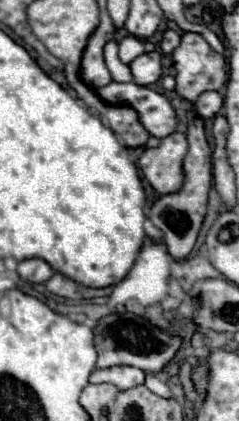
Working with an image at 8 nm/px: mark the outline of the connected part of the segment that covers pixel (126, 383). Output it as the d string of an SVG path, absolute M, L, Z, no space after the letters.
M110 366L104 370L94 370L90 376L92 384L100 382L110 382L118 390L130 390L134 386L144 384L144 372L134 366Z

